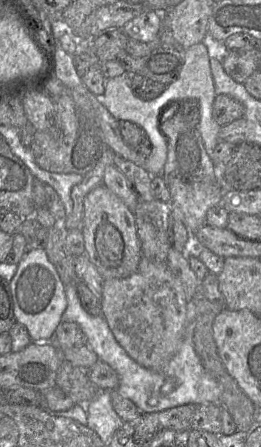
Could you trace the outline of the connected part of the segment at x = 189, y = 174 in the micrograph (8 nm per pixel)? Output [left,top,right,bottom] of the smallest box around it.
[159,99,224,237]

